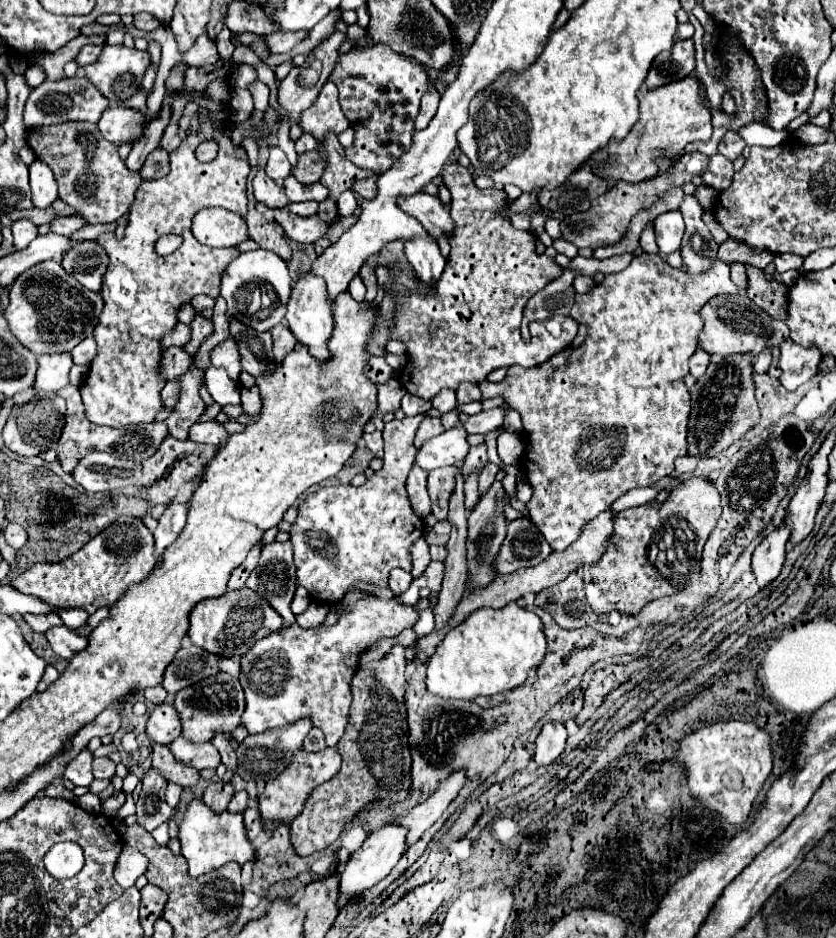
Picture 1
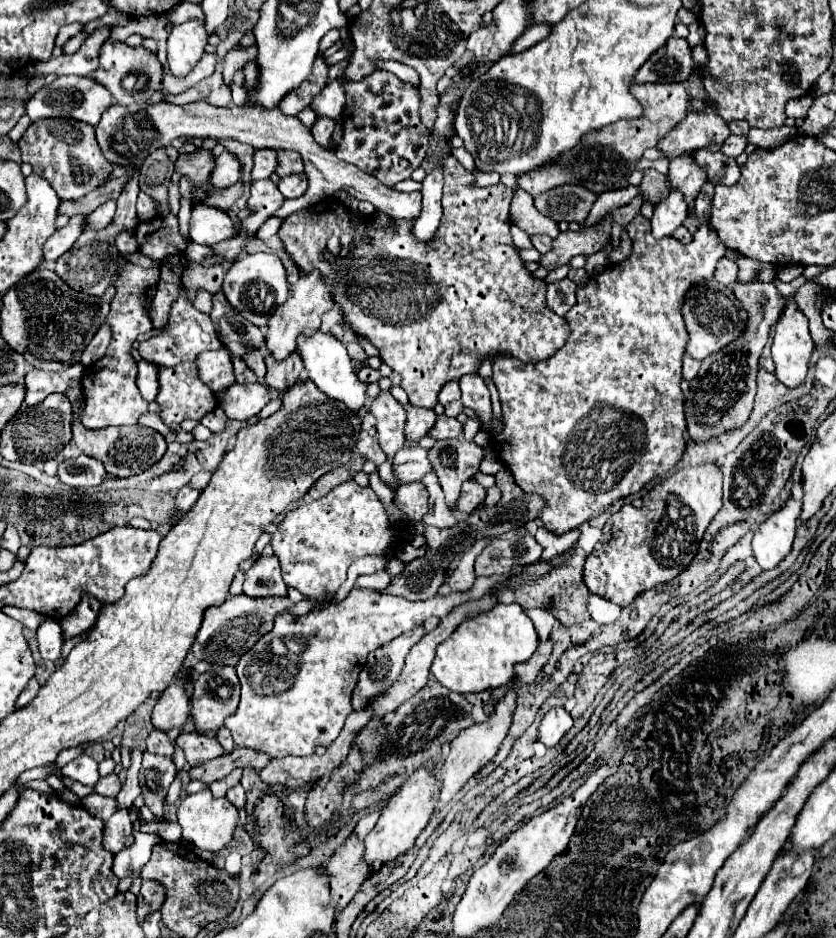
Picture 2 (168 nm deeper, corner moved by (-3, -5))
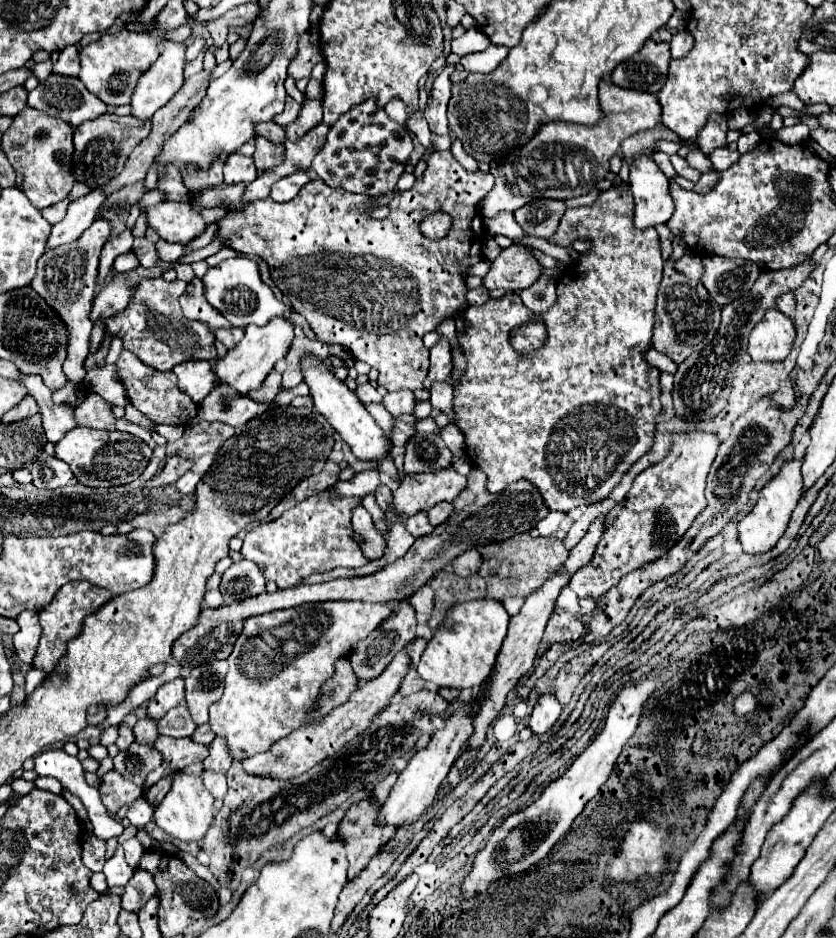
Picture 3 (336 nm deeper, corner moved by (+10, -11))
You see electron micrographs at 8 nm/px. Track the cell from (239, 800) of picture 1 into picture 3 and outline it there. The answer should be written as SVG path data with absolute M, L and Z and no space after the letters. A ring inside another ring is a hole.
M201 772L201 780L205 784L205 788L219 800L225 798L227 794L227 780L223 774L217 774L217 772Z

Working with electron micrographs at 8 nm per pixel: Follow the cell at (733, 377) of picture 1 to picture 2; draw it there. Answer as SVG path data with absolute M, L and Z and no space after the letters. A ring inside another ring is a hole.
M736 282L734 296L742 302L742 306L750 314L750 324L746 326L746 334L726 346L726 350L718 350L710 358L702 360L702 368L698 376L690 382L690 392L686 396L686 424L688 438L692 442L708 442L720 434L742 428L754 408L756 396L756 372L762 348L768 344L770 328L778 320L780 310L784 308L786 298L778 294L774 284L762 282Z

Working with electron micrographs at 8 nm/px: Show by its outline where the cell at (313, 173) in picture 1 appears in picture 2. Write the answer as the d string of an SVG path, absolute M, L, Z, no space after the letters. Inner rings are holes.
M280 150L278 158L282 162L282 166L278 166L278 176L280 178L304 172L304 160L302 160L302 156L298 152L288 152L288 150L284 152L284 150Z

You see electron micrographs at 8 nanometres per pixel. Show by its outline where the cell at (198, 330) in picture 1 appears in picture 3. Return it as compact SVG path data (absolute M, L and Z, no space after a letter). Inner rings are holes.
M145 278L135 286L135 294L123 312L109 316L107 332L123 340L123 348L133 352L143 364L155 370L173 370L187 360L215 360L215 334L205 322L187 320L179 306L179 296L185 292L183 280L165 282L163 278Z

